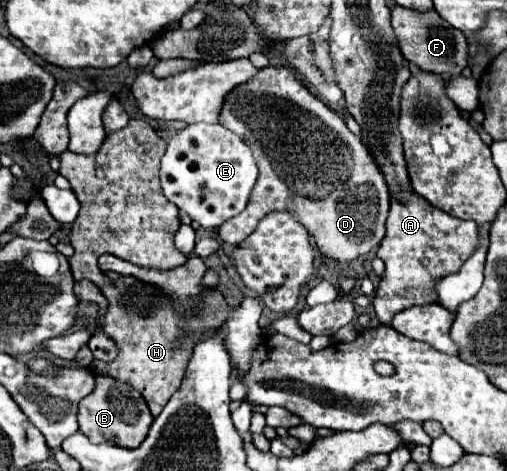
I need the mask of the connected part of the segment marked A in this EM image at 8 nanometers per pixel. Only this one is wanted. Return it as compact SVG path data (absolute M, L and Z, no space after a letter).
M410 192L406 200L394 200L390 198L390 214L386 220L386 236L378 246L378 256L386 264L386 274L380 280L380 286L374 296L374 310L380 324L390 324L392 316L400 310L422 306L434 302L434 280L440 280L442 276L454 274L460 270L460 266L466 262L466 258L476 250L478 246L478 224L472 220L460 220L454 216L448 216L446 212L434 208L424 200L422 196Z

